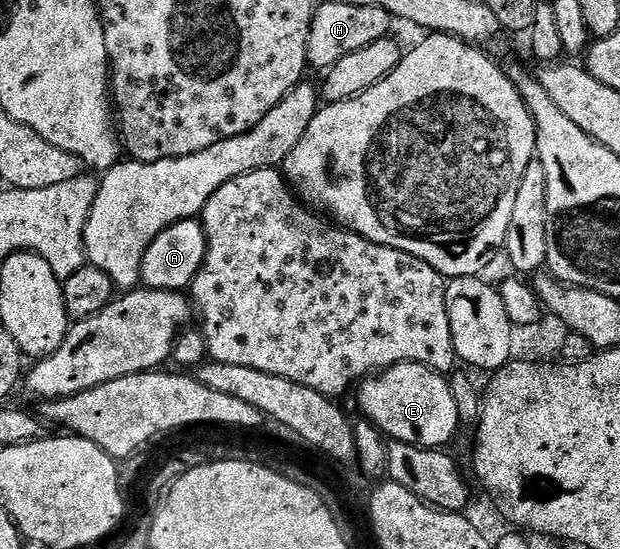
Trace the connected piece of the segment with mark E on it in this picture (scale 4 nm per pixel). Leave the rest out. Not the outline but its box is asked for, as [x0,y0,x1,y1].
[357,362,460,448]

